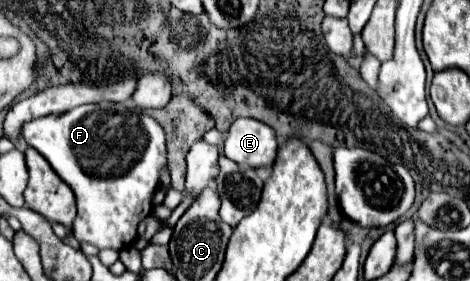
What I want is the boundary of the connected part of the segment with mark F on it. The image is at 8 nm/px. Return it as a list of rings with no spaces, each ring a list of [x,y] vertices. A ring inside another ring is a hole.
[[[98,102],[84,104],[66,114],[50,114],[46,118],[32,120],[24,124],[22,132],[28,146],[36,148],[54,168],[54,172],[72,188],[76,196],[76,220],[72,224],[74,238],[82,244],[94,244],[96,248],[122,250],[138,238],[138,224],[152,214],[152,196],[160,186],[162,170],[168,168],[166,162],[166,132],[150,118],[144,110],[128,104]]]

